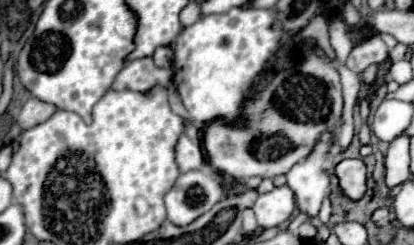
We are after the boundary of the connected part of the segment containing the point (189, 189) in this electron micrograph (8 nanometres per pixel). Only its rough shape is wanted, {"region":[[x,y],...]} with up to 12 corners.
{"region":[[214,172],[178,176],[164,196],[172,224],[188,226],[222,198]]}

